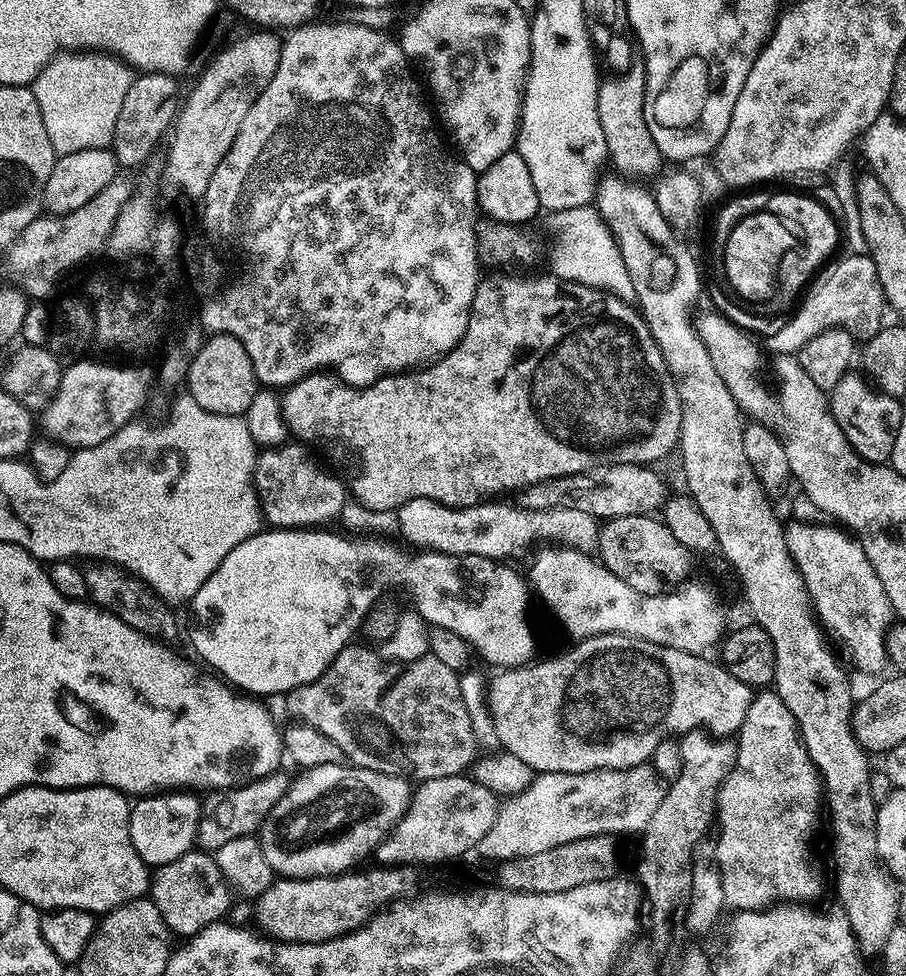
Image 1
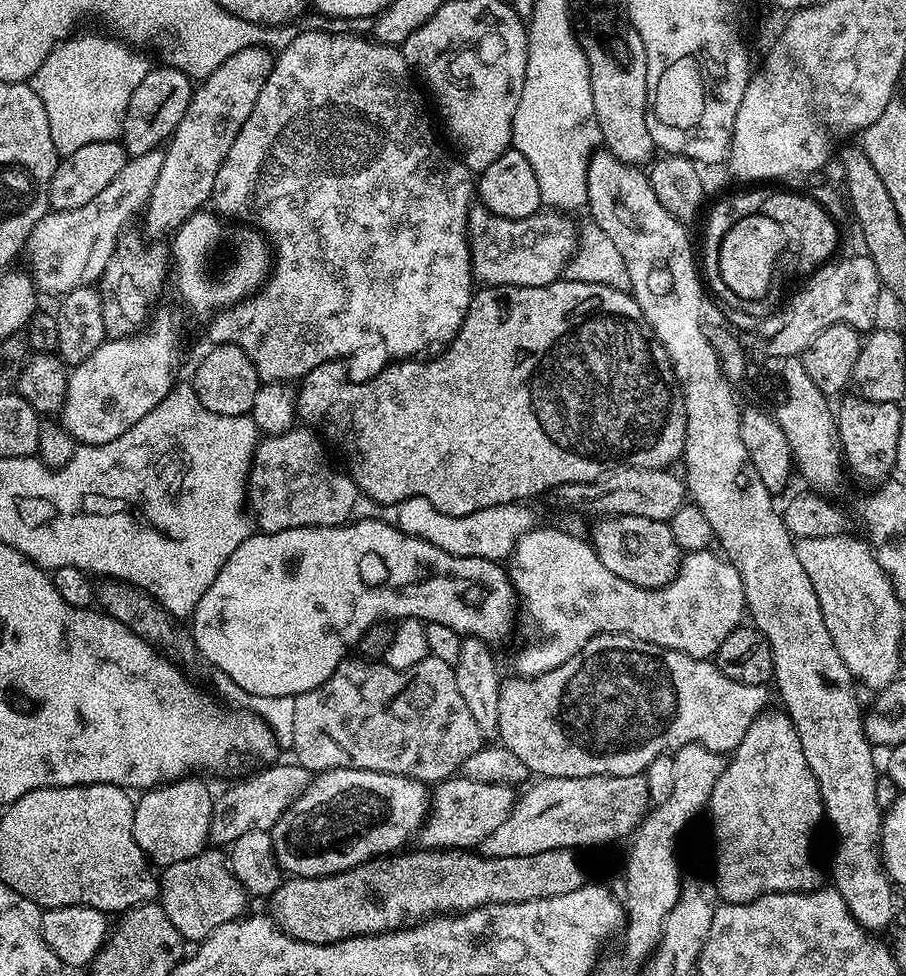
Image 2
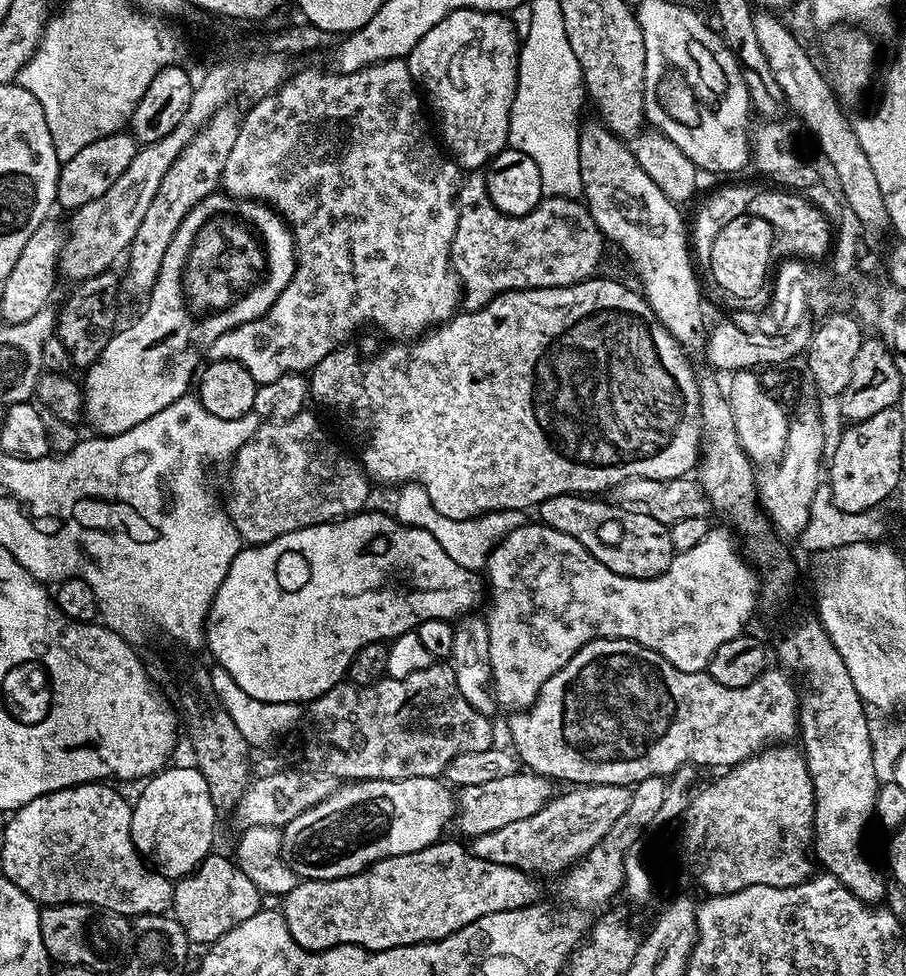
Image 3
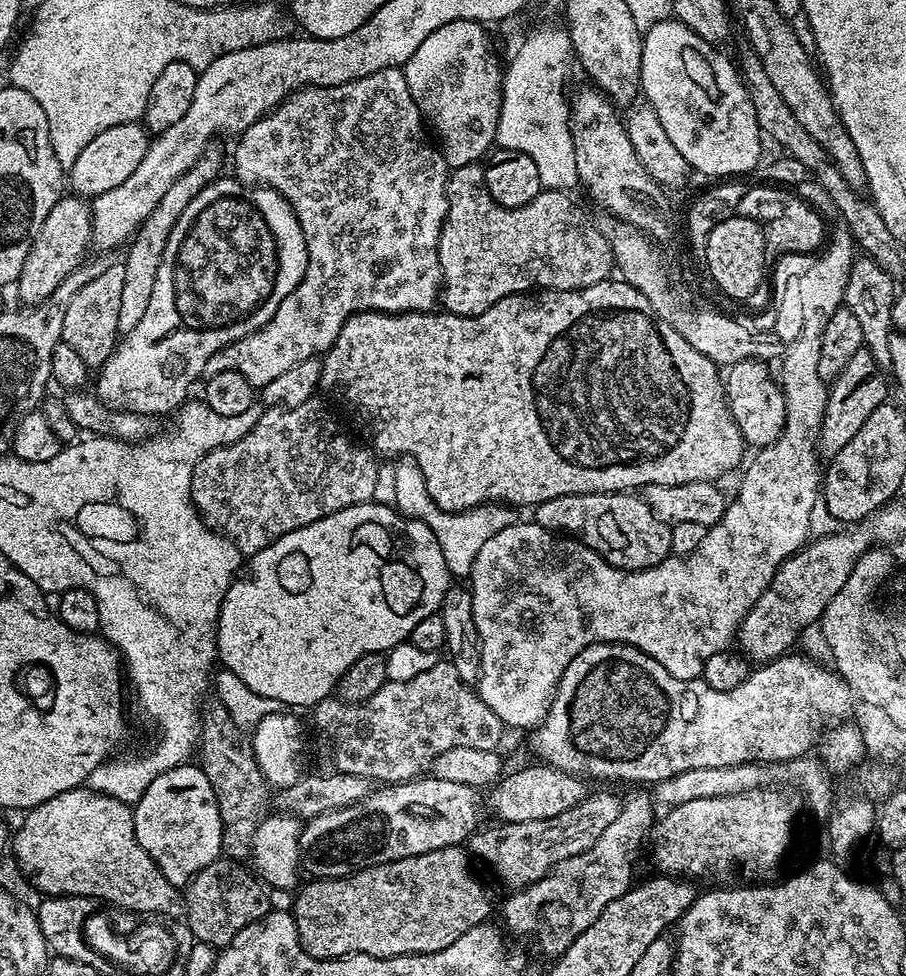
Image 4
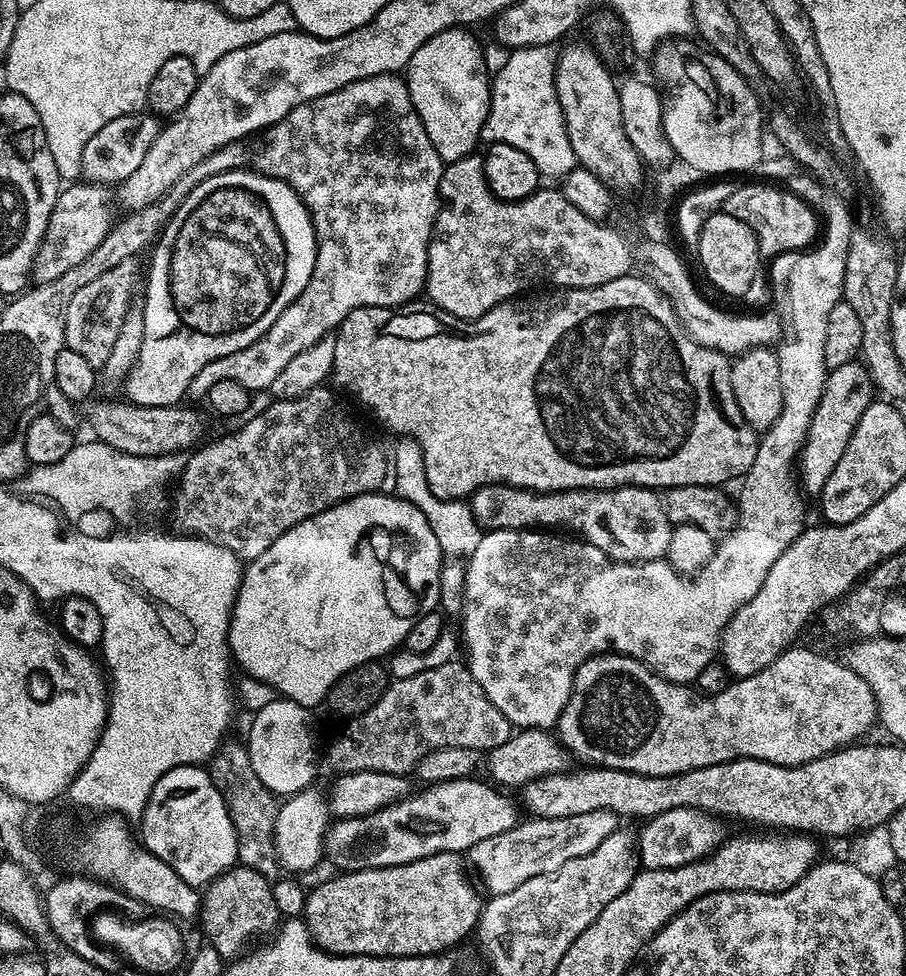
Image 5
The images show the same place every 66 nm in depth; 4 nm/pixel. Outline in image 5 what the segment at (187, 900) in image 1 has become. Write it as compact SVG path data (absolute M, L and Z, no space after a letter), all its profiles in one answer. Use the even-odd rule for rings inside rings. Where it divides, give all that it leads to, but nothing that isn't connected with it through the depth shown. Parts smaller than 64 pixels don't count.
M243 866L224 869L209 881L200 897L199 927L207 943L221 958L235 958L245 951L247 940L275 933L282 917L275 906L269 877Z

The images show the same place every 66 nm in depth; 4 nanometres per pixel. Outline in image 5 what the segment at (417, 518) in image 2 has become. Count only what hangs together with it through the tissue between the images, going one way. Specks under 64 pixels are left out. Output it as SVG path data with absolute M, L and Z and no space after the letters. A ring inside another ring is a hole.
M404 438L399 441L401 444L396 448L396 457L393 455L390 460L390 472L396 476L395 495L408 500L422 514L426 514L426 522L430 522L430 530L434 530L434 538L438 538L441 553L448 558L466 558L478 546L482 535L480 523L472 516L471 507L464 500L439 500L430 490L428 480L424 476L422 461L424 455L417 440Z

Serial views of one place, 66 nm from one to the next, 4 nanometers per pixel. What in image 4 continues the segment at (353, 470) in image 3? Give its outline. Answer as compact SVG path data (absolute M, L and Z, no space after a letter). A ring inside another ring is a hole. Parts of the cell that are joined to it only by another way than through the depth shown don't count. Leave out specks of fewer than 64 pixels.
M313 398L302 402L302 406L290 406L289 408L265 407L261 411L254 430L250 430L232 444L205 452L204 457L194 466L194 474L192 475L192 500L196 504L197 512L199 512L200 517L204 520L207 527L227 535L228 539L236 545L236 549L240 551L241 557L251 558L253 554L261 552L262 549L273 544L278 538L282 538L302 526L310 526L310 522L318 522L330 514L338 514L338 510L346 510L346 506L358 506L359 504L369 503L375 497L372 495L375 494L376 483L380 480L380 468L376 465L375 454L368 448L359 448L358 445L351 444L344 437L344 432L338 425L324 424L323 418L320 417L320 411L323 408L324 404L320 401L320 398Z

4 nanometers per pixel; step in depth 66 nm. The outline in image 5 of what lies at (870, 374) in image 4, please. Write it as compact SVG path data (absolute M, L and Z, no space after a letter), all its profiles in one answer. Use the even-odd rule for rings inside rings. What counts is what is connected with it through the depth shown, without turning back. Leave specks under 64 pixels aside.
M853 362L829 371L828 381L824 383L824 393L818 402L818 410L814 410L806 442L798 457L798 480L809 497L819 497L823 493L826 478L834 474L834 466L838 466L862 414L872 405L873 399L872 379L863 363Z

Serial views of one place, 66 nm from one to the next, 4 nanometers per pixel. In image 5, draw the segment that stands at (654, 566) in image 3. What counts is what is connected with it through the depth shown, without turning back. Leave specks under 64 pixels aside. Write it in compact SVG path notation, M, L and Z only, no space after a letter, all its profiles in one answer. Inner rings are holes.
M487 484L482 486L477 492L473 492L470 497L470 507L472 510L472 516L480 523L481 529L495 530L497 528L523 528L525 530L532 530L539 526L544 530L564 530L569 524L573 528L573 533L579 534L587 543L598 546L598 550L602 550L608 555L611 560L621 560L627 564L641 564L647 560L658 560L668 555L668 547L670 546L670 534L672 533L674 525L666 518L666 510L664 509L664 502L659 491L651 488L605 488L603 490L577 490L575 492L528 492L524 488L512 488L508 484Z

